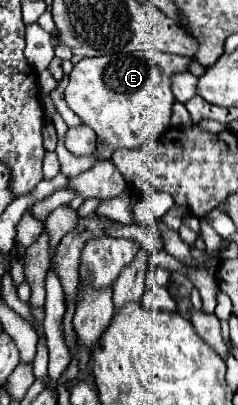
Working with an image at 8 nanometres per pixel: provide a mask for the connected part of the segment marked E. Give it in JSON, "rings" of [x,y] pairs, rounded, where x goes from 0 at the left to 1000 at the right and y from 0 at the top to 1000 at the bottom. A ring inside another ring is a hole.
{"rings":[[[618,123],[349,143],[307,163],[273,247],[290,267],[340,286],[340,296],[382,311],[424,346],[441,346],[450,365],[416,375],[424,395],[466,390],[466,375],[492,365],[584,365],[626,341],[651,341],[702,321],[718,262],[735,252],[718,227],[727,188],[794,178],[803,153],[811,143]]]}

